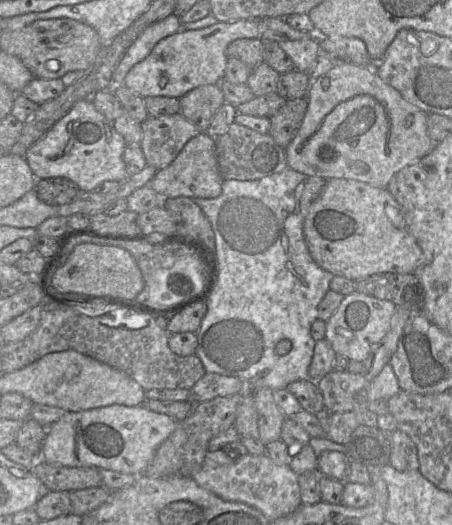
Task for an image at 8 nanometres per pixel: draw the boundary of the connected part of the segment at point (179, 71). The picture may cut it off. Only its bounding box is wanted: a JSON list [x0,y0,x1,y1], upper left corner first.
[122,19,266,99]

